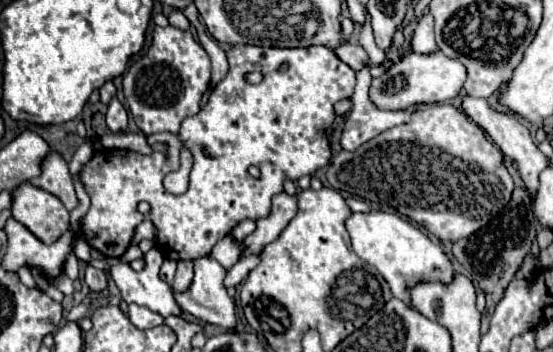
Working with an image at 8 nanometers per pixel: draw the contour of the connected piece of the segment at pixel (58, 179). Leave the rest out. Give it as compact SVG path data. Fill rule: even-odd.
M51 153L45 161L43 161L43 169L41 175L29 181L31 185L49 191L51 195L59 197L61 203L71 211L73 207L79 205L79 199L75 195L75 187L73 187L73 179L69 173L69 167L65 163L65 159L57 153Z

